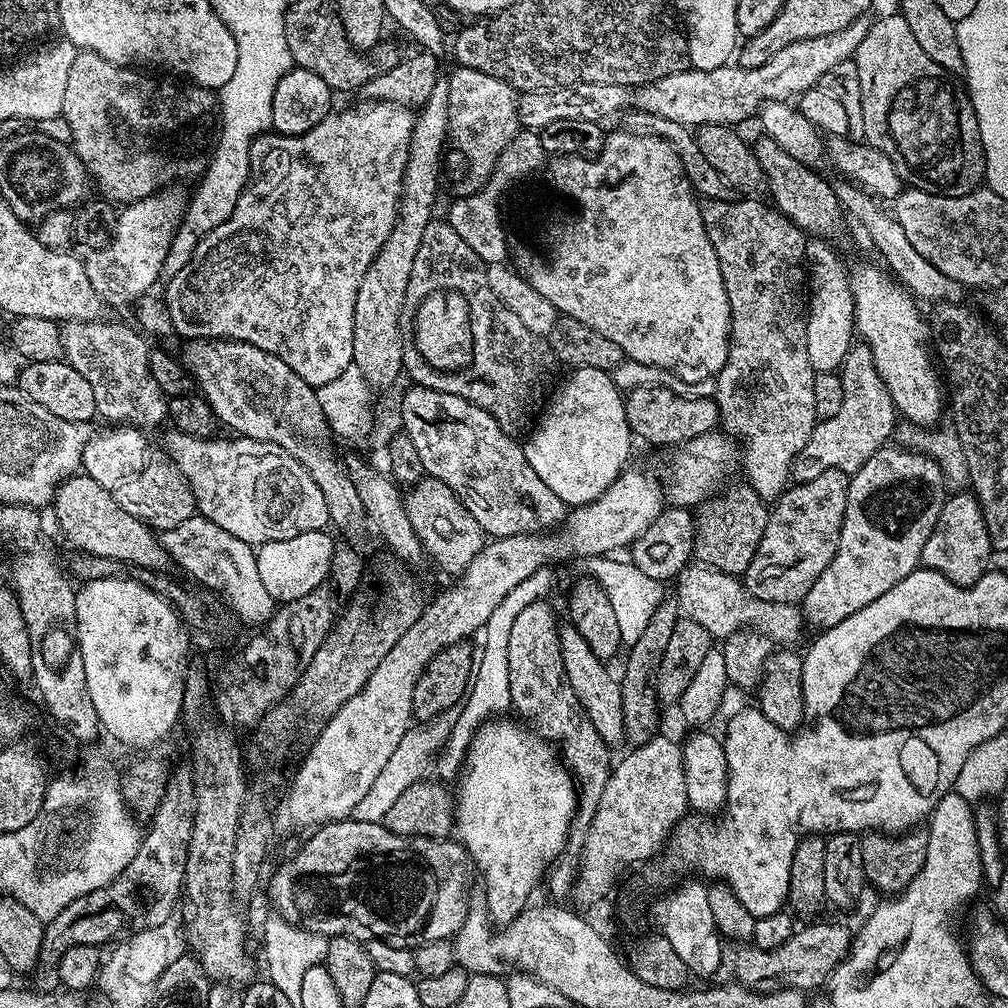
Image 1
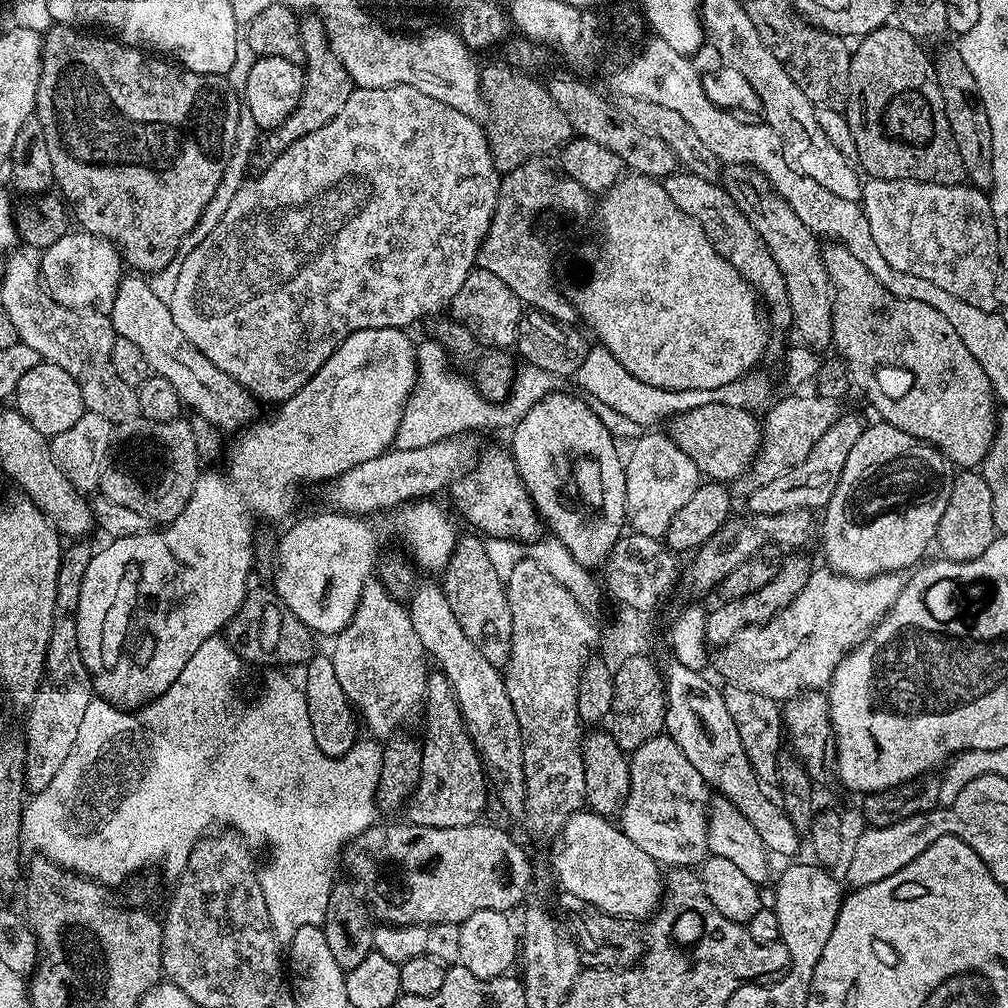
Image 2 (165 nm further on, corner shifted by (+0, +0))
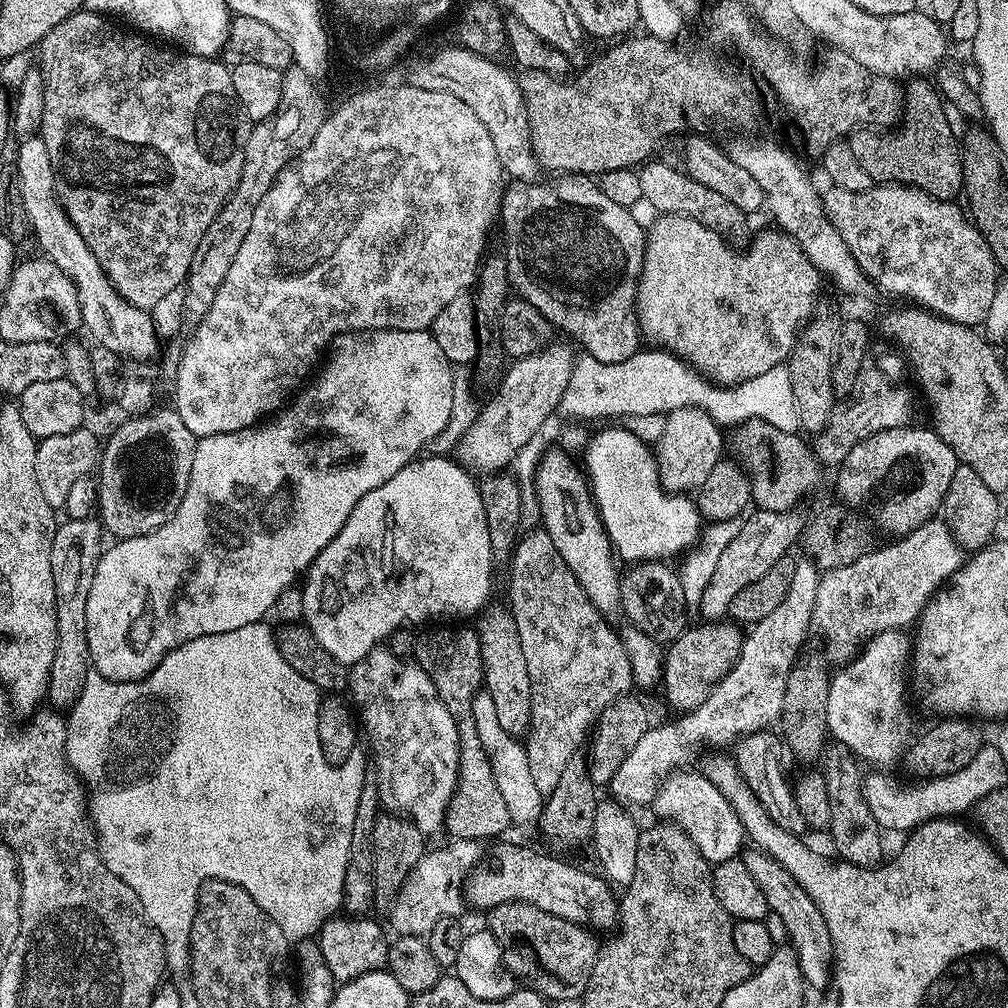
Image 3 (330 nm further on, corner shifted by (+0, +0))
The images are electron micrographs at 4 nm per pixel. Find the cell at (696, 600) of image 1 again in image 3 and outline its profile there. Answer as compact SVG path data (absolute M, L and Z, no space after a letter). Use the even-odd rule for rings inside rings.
M933 518L926 521L922 526L918 526L918 530L914 530L910 534L893 539L892 544L888 544L885 548L880 546L873 547L872 551L866 553L862 558L858 558L858 562L850 562L850 566L842 566L841 568L830 568L827 569L821 575L820 578L820 590L821 593L826 594L826 600L828 596L828 640L836 648L852 648L857 647L856 639L860 635L864 635L864 638L871 638L878 632L886 632L889 630L904 630L909 626L907 624L915 625L920 619L921 612L924 611L924 607L928 605L928 601L952 579L957 571L966 563L966 553L961 548L959 542L950 534L947 524L944 523L943 519Z

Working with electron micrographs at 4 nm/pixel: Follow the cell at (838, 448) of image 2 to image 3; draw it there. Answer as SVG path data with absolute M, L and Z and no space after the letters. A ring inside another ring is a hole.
M756 510L743 521L744 524L738 538L734 538L726 550L722 550L718 566L715 567L709 585L702 594L698 611L704 615L701 617L705 621L723 621L732 611L734 598L738 598L738 594L742 590L746 590L746 586L750 586L750 582L758 582L758 578L762 578L762 574L766 574L766 570L770 570L783 556L787 556L793 551L792 543L799 536L801 539L806 528L805 517L800 517L798 513L799 511L796 510L790 512Z

